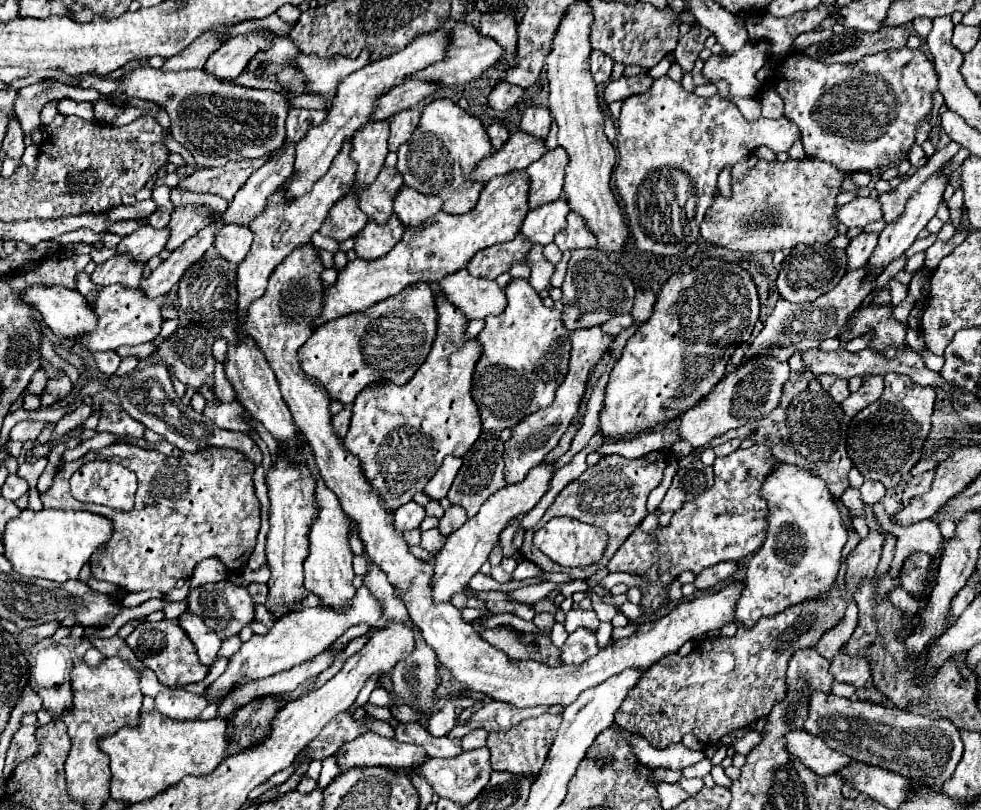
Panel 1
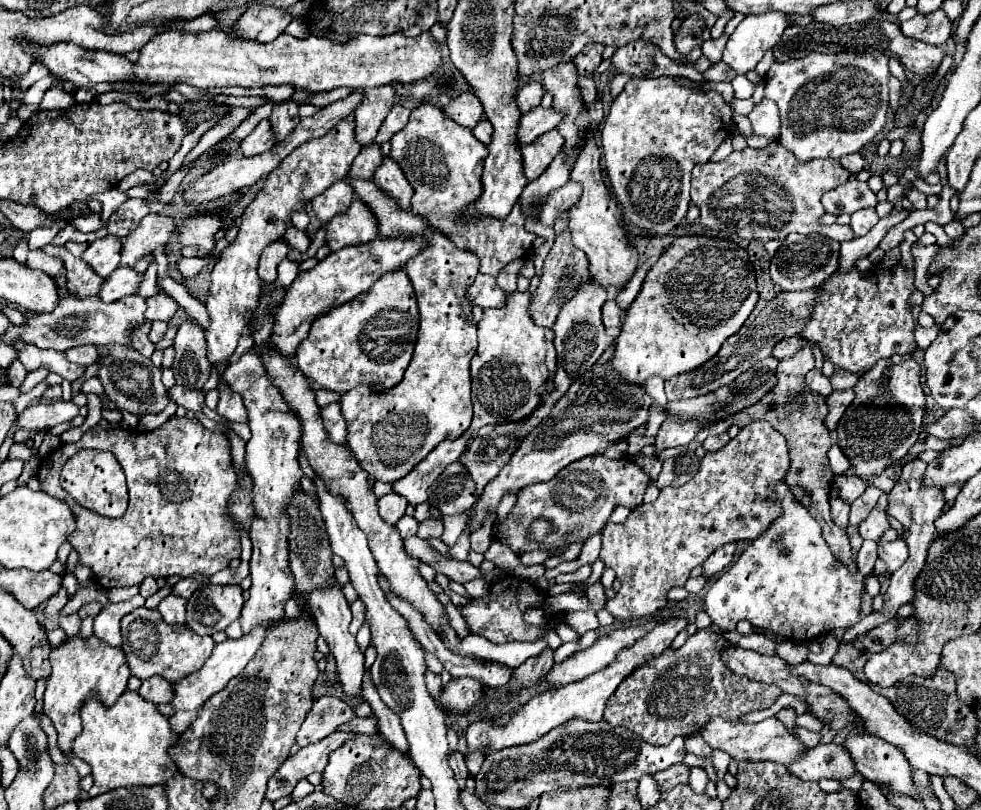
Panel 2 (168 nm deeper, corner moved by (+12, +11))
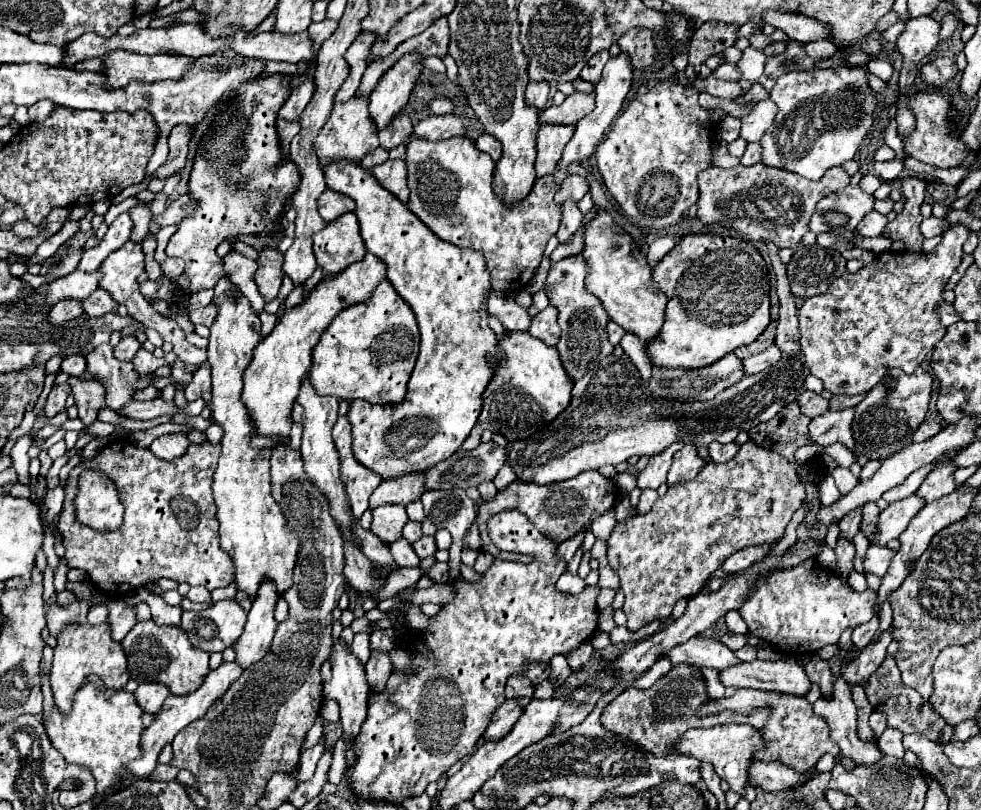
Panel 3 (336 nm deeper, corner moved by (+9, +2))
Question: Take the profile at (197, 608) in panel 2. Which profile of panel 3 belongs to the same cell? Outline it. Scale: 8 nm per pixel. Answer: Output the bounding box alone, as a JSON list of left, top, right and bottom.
[182,600,246,652]

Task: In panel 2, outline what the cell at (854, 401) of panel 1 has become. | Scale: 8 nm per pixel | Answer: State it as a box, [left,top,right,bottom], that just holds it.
[825,389,853,431]

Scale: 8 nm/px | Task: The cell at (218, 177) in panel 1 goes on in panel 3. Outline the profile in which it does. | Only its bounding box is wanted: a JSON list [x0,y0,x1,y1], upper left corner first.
[278,120,300,154]

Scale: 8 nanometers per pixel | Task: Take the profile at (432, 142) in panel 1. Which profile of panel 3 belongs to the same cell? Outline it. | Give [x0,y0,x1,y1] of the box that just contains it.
[406,136,560,290]

